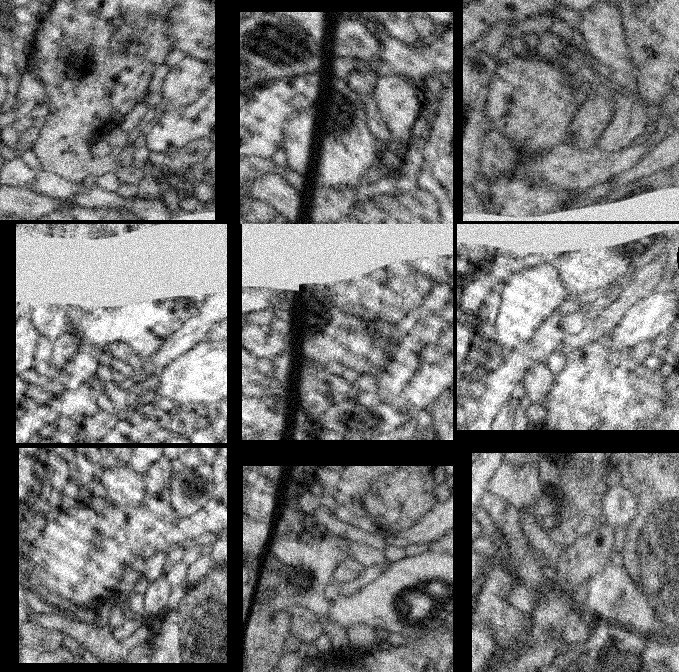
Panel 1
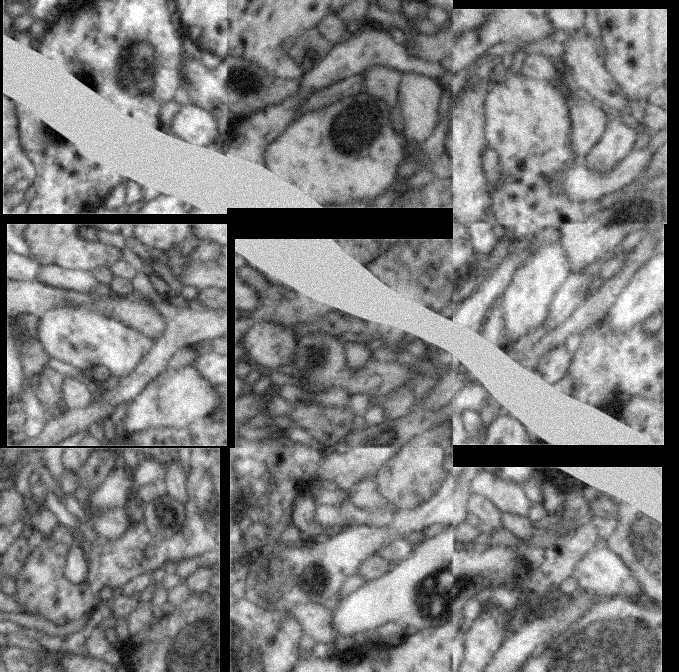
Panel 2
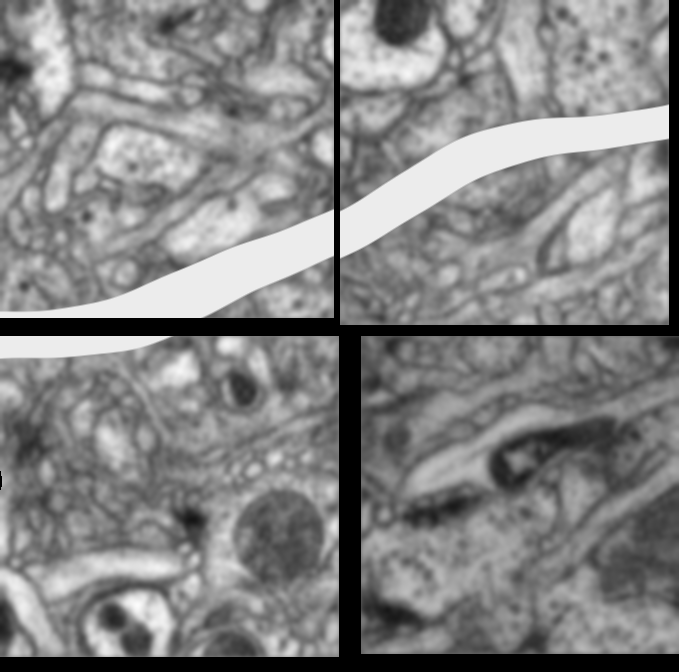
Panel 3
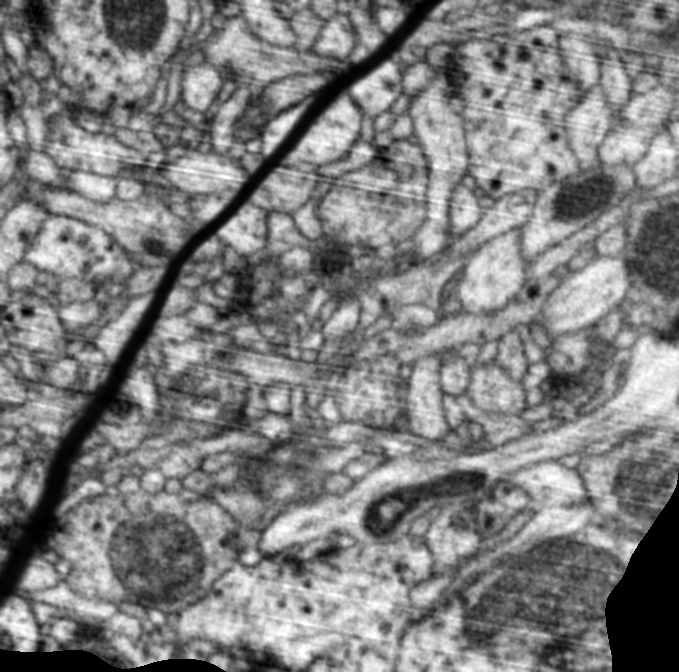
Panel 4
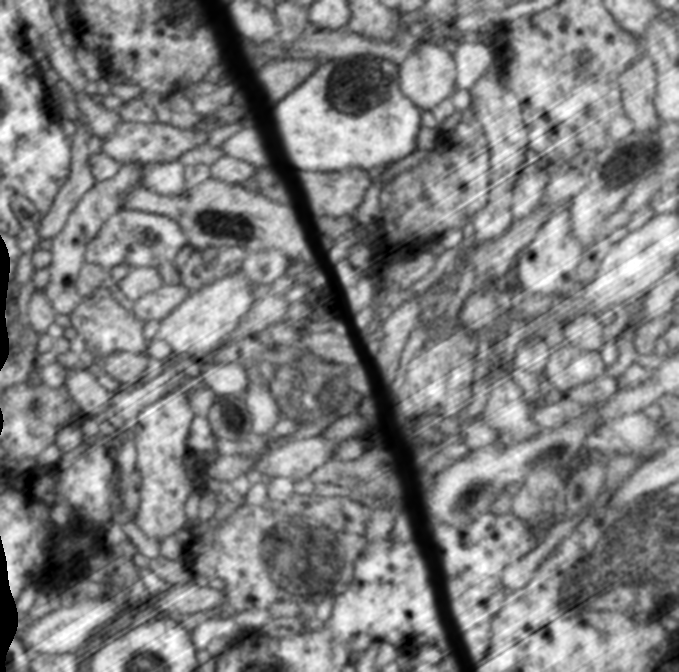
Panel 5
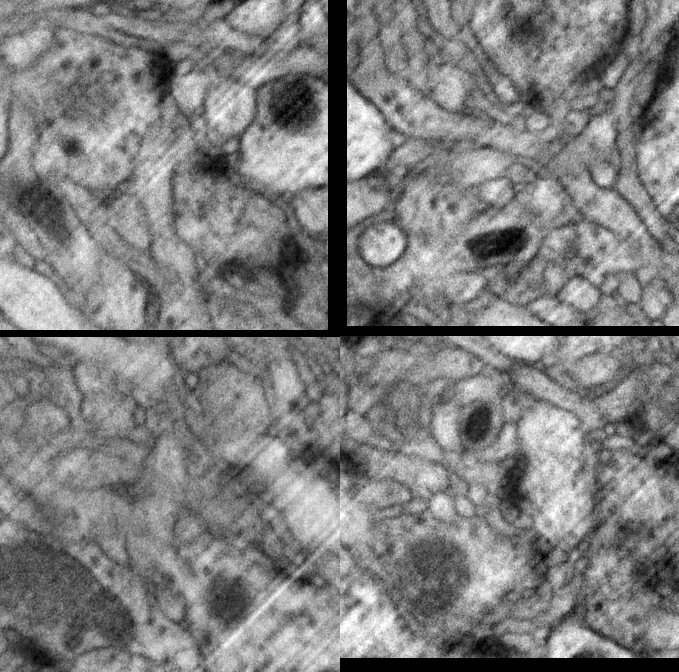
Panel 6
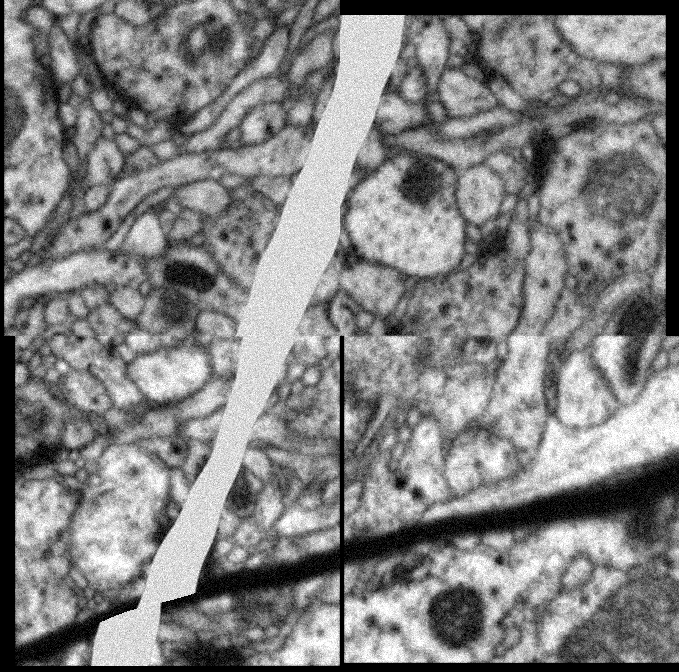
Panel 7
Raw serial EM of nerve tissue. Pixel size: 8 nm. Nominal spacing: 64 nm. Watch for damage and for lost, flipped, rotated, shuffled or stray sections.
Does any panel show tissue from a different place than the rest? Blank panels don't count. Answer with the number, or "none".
none

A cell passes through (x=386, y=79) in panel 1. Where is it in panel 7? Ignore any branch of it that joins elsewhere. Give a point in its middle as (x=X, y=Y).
(x=481, y=195)

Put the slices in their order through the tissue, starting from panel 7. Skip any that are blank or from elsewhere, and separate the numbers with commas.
7, 6, 5, 4, 3, 2, 1

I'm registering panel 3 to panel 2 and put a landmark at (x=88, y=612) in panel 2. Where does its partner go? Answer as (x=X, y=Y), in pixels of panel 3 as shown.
(x=157, y=482)

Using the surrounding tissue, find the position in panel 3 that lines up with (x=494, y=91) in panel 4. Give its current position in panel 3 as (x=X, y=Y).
(x=580, y=19)

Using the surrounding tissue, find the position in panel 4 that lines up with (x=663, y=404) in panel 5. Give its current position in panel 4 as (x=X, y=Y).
(x=580, y=451)

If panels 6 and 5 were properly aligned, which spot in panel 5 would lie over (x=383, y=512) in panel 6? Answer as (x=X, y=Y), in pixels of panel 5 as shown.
(x=348, y=491)

